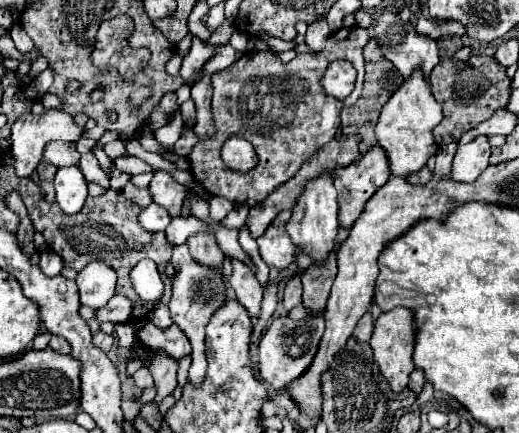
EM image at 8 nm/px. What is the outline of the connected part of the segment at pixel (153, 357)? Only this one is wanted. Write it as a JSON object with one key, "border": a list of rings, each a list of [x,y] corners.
{"border":[[[152,351],[148,355],[146,367],[150,369],[152,377],[154,377],[154,385],[158,389],[158,395],[154,401],[162,401],[168,393],[172,393],[176,389],[176,373],[178,373],[178,361],[172,359],[168,353],[164,351]]]}

